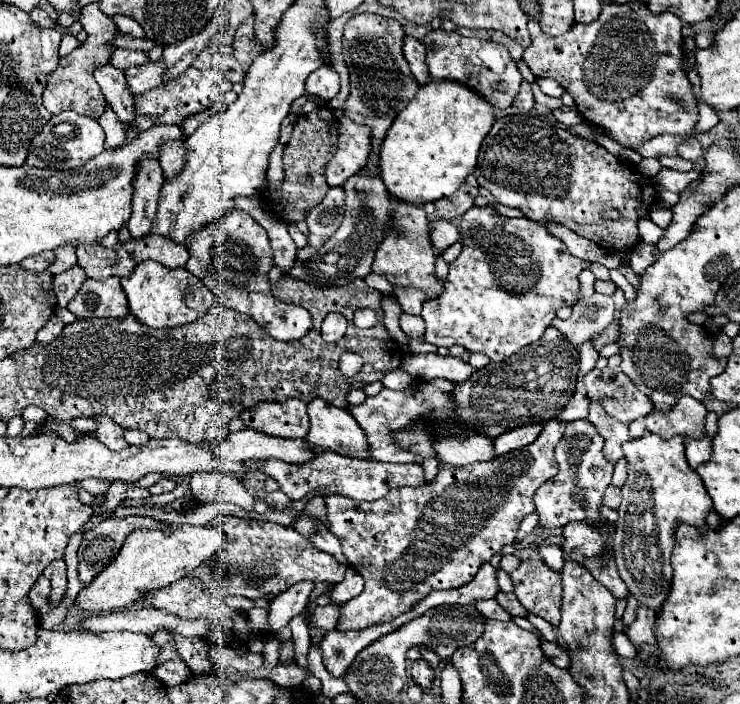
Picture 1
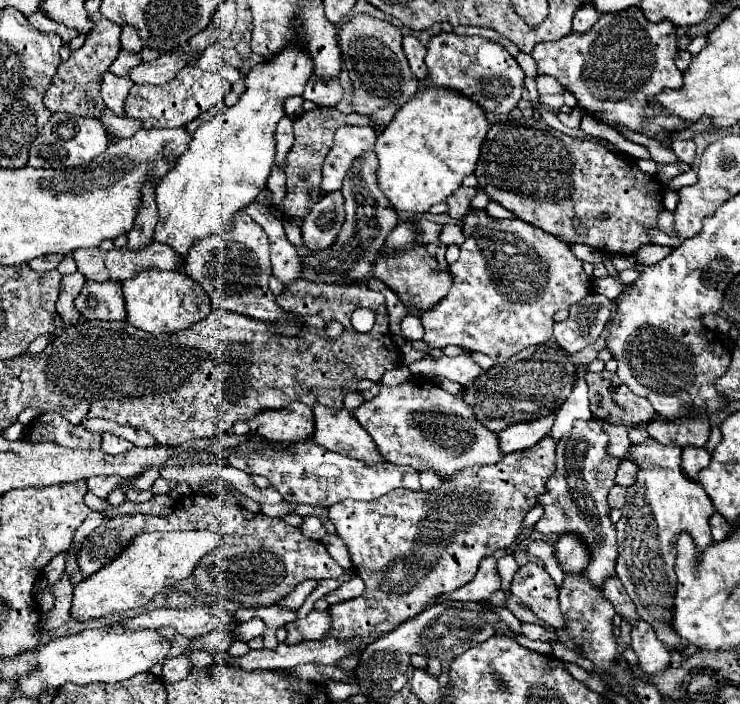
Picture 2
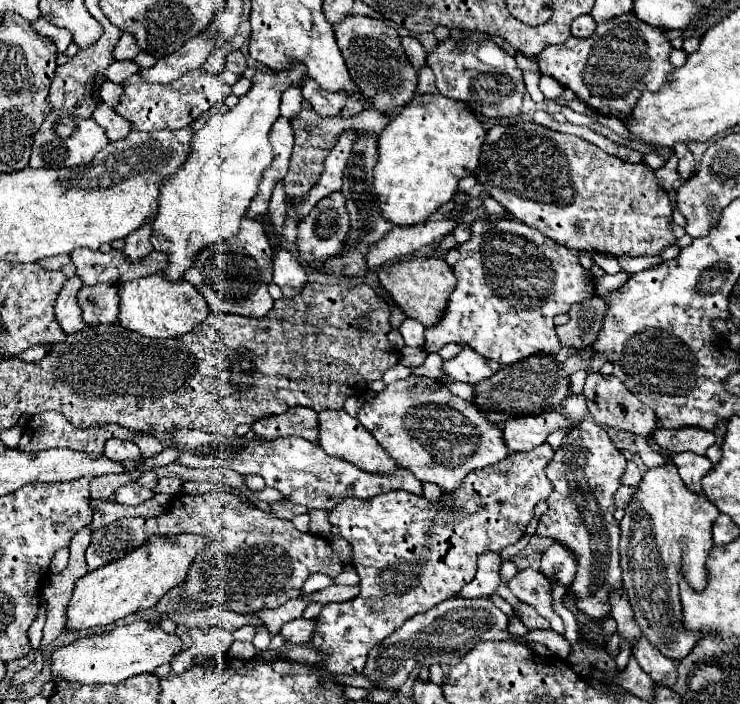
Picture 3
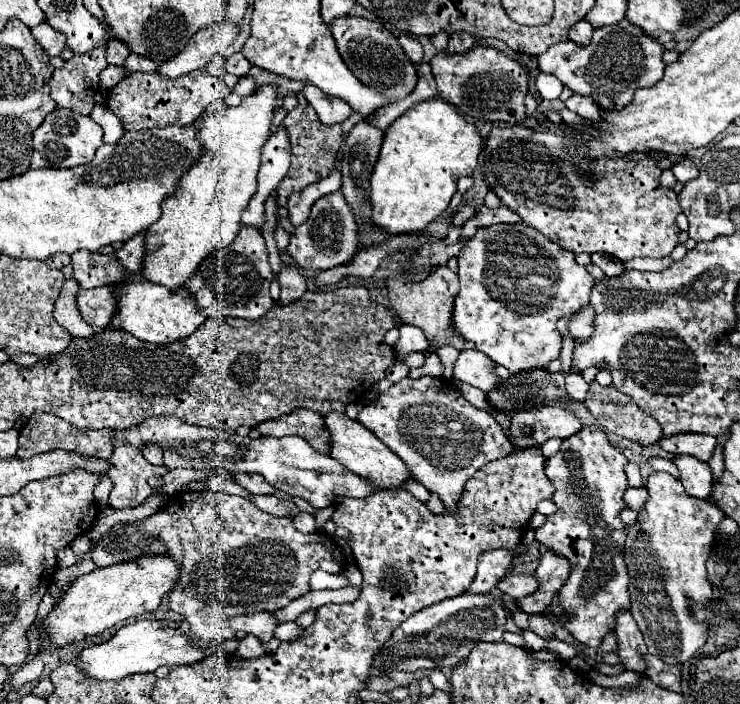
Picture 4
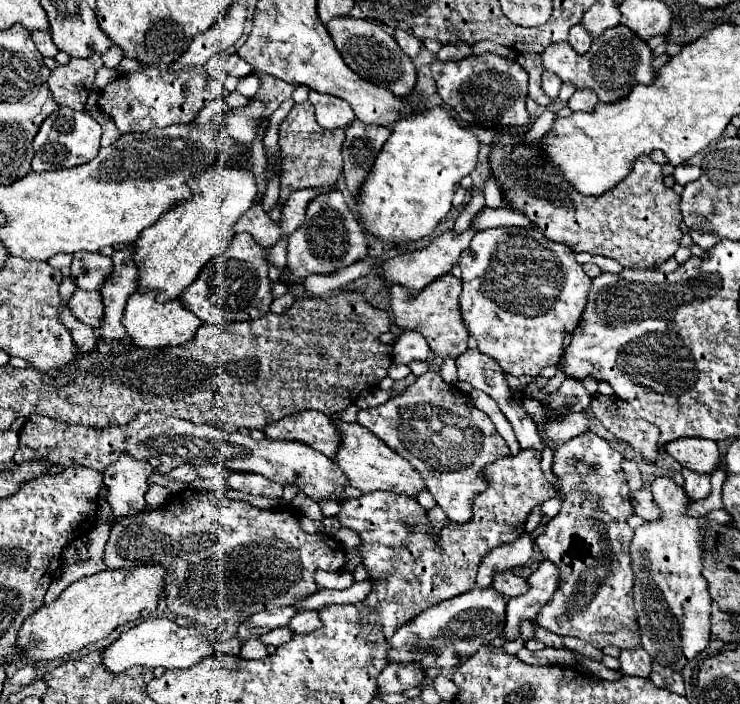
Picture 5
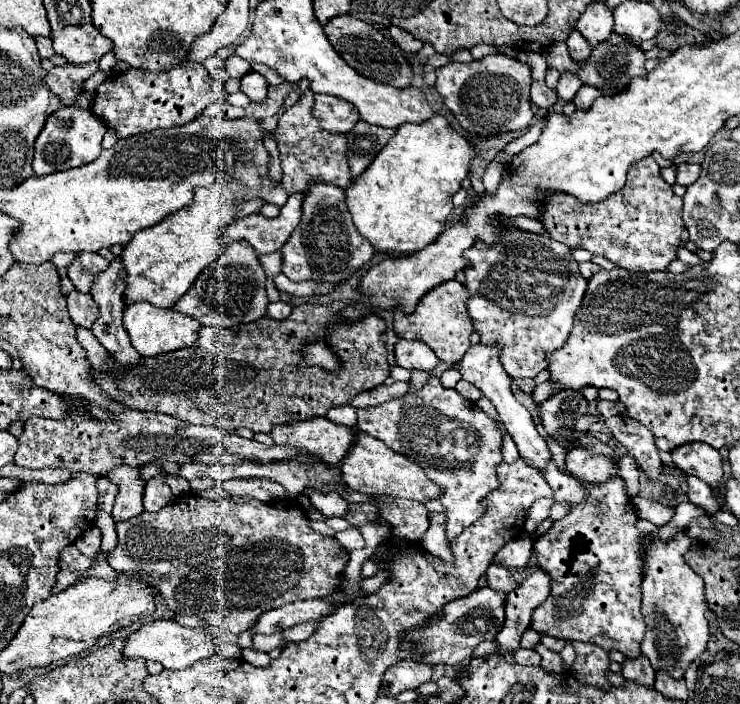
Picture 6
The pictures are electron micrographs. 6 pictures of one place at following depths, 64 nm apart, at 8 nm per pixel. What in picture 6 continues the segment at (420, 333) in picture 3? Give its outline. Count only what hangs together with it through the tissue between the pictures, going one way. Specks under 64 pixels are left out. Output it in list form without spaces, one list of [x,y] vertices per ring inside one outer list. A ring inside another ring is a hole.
[[[398,340],[396,342],[396,364],[406,370],[432,372],[438,364],[436,354],[420,340]]]

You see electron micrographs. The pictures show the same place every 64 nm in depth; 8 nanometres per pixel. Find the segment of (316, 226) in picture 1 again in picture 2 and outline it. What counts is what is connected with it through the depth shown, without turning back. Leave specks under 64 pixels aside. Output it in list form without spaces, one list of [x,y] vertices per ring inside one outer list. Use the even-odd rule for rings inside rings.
[[[336,190],[314,204],[314,208],[302,220],[302,240],[304,246],[312,252],[326,250],[334,244],[342,224],[346,220],[344,214],[344,198],[342,192]]]

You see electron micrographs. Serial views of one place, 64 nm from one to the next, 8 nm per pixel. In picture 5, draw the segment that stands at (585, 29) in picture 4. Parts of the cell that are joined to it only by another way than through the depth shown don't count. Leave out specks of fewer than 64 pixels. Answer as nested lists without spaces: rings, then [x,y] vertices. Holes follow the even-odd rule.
[[[576,26],[572,28],[570,36],[568,36],[568,42],[572,44],[572,48],[578,52],[578,54],[586,54],[590,50],[590,44],[592,44],[592,38],[588,38],[588,32],[584,32],[584,28]]]

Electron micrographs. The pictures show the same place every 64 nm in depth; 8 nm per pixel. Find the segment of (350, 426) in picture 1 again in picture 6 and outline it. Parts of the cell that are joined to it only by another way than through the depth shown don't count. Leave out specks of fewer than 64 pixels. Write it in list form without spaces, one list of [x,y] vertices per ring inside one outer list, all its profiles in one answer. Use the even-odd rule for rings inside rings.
[[[358,434],[356,436],[356,446],[348,452],[348,456],[340,464],[342,478],[348,488],[364,492],[364,494],[384,494],[392,498],[406,498],[406,500],[416,500],[416,502],[426,502],[426,500],[438,500],[442,498],[444,490],[432,482],[426,472],[412,460],[408,460],[402,454],[396,454],[392,448],[388,448],[384,442],[368,436],[368,434]]]

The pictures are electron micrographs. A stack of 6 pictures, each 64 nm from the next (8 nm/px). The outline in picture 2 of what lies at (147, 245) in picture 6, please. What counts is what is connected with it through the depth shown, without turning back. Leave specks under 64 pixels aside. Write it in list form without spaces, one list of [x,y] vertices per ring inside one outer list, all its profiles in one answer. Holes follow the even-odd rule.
[[[294,42],[284,52],[280,52],[274,60],[262,62],[250,70],[246,76],[246,92],[240,96],[238,104],[226,108],[222,114],[216,114],[212,120],[204,122],[188,144],[184,156],[178,158],[176,166],[162,178],[156,186],[156,204],[158,204],[158,224],[154,228],[154,240],[160,244],[168,244],[176,250],[176,254],[184,260],[188,250],[202,238],[214,234],[226,234],[234,228],[234,214],[244,210],[266,186],[266,178],[270,176],[270,168],[274,166],[276,142],[274,130],[278,120],[284,116],[284,100],[288,96],[302,94],[304,84],[312,74],[312,60],[302,48]]]

